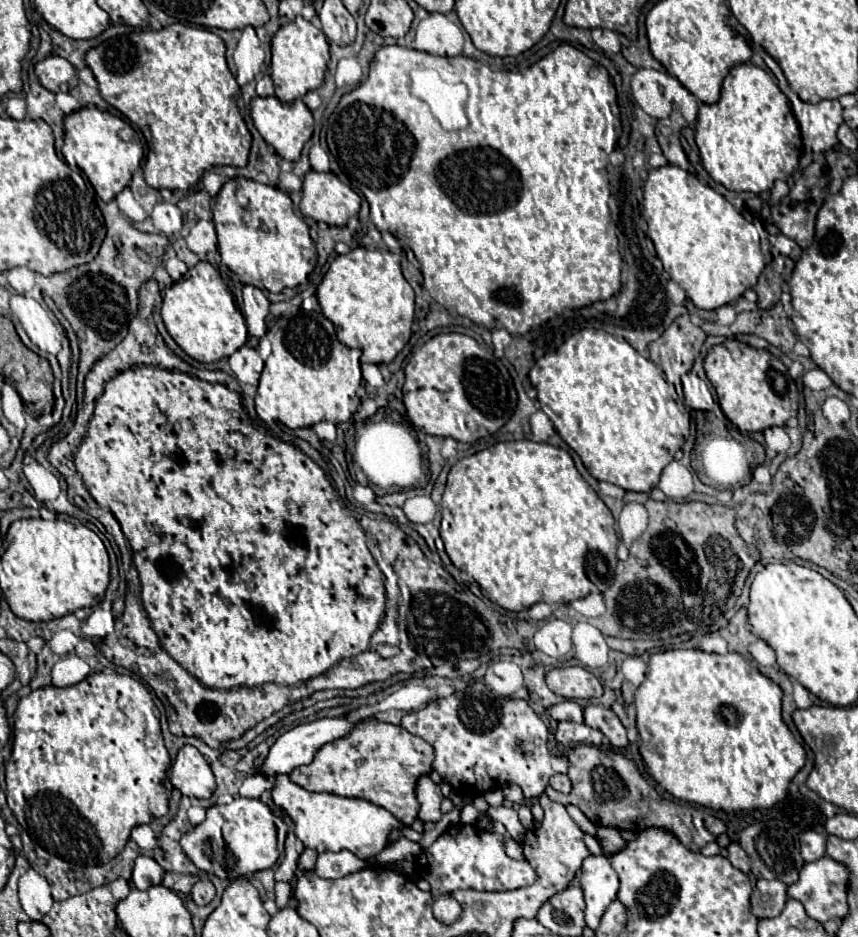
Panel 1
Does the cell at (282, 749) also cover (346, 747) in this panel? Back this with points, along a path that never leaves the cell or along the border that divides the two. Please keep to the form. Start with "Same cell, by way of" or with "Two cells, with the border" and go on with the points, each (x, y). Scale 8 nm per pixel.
Two cells, with the border (289, 775), (295, 768), (311, 764), (314, 755), (321, 746), (351, 734), (353, 728), (356, 728), (359, 722)

